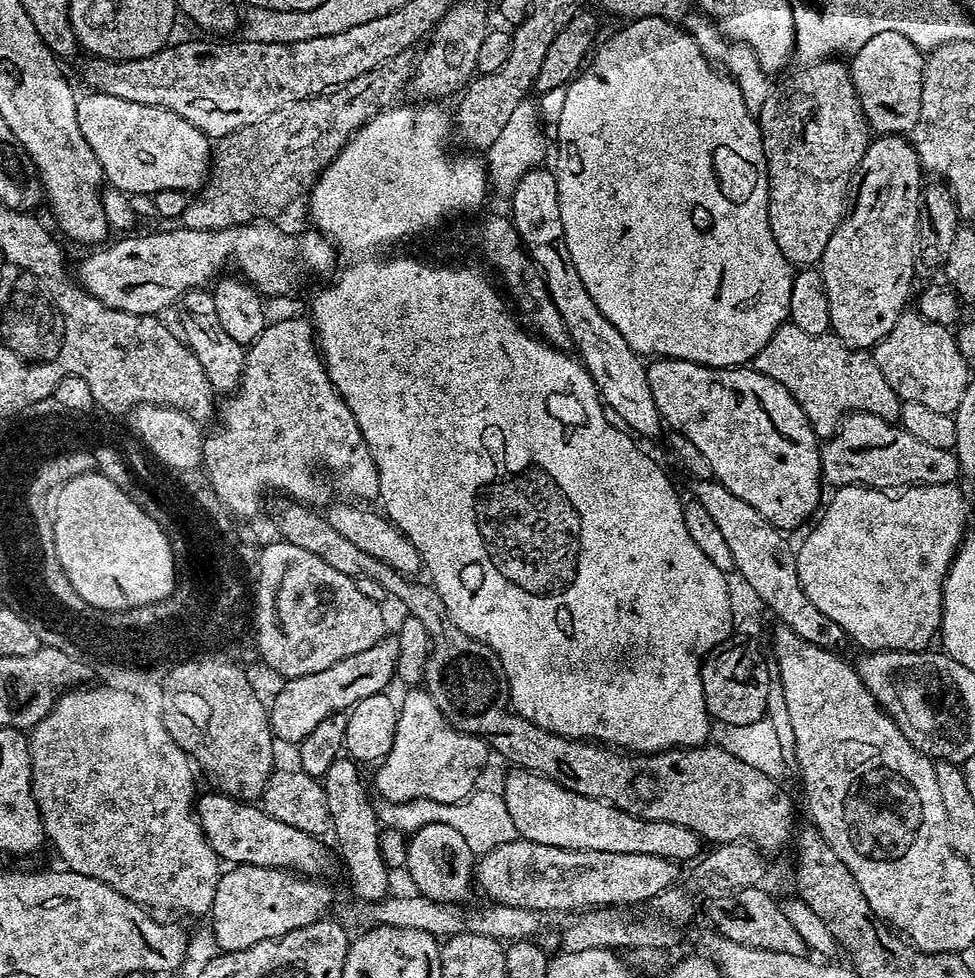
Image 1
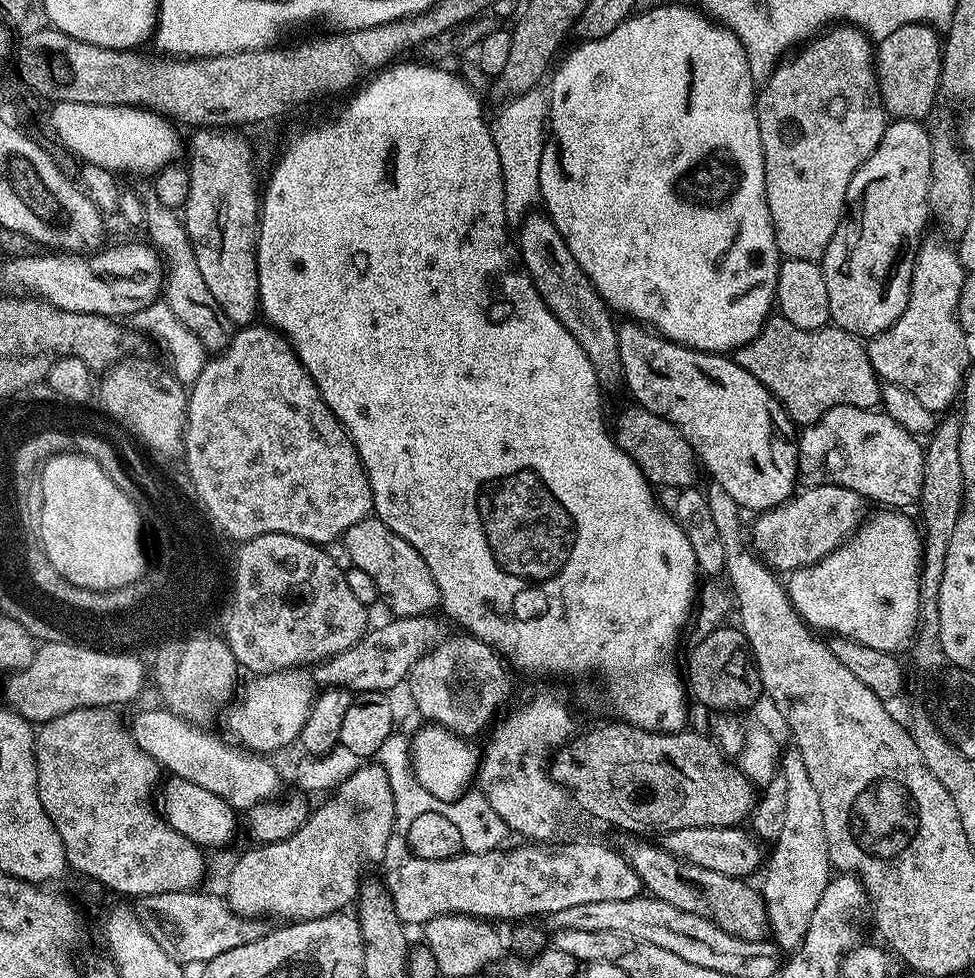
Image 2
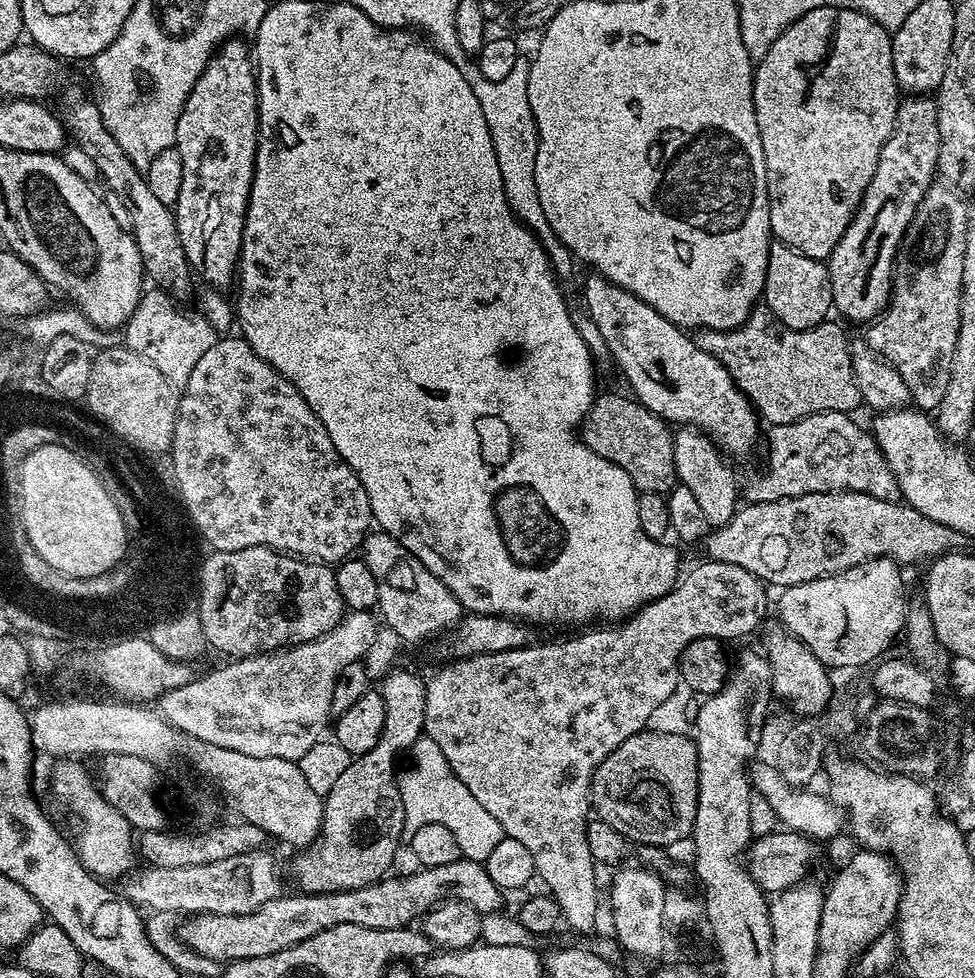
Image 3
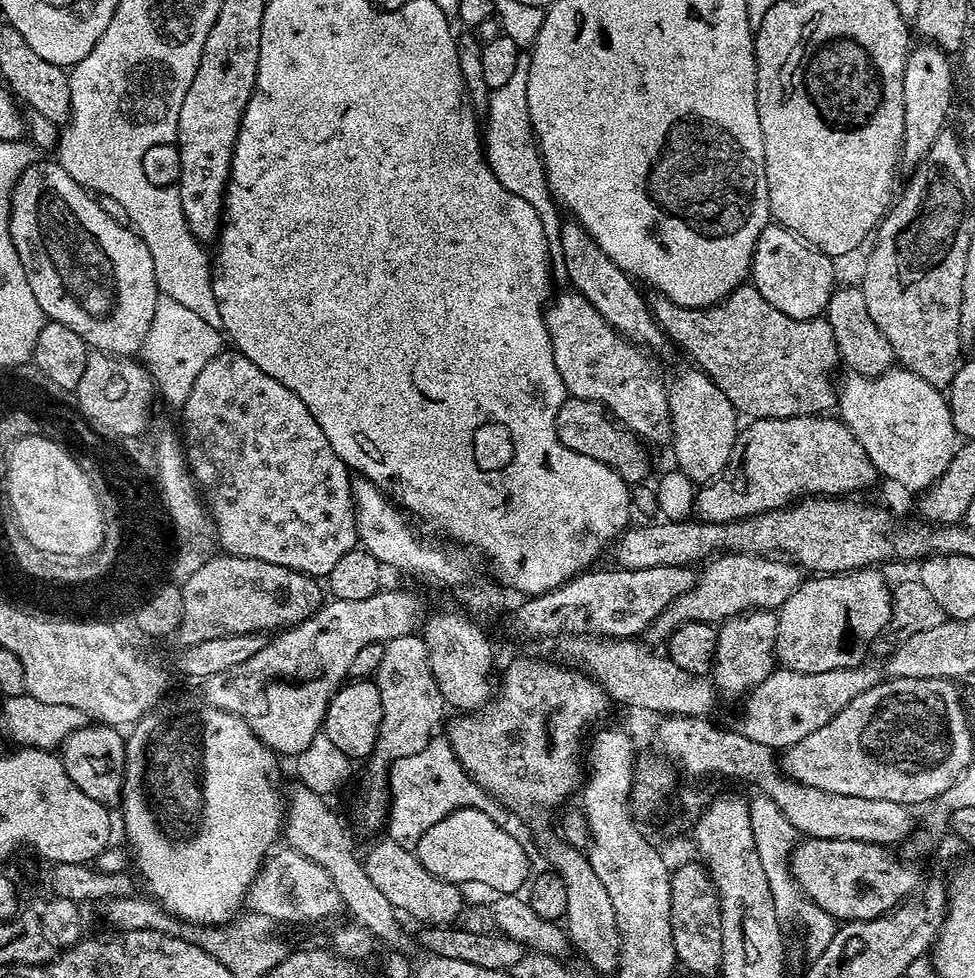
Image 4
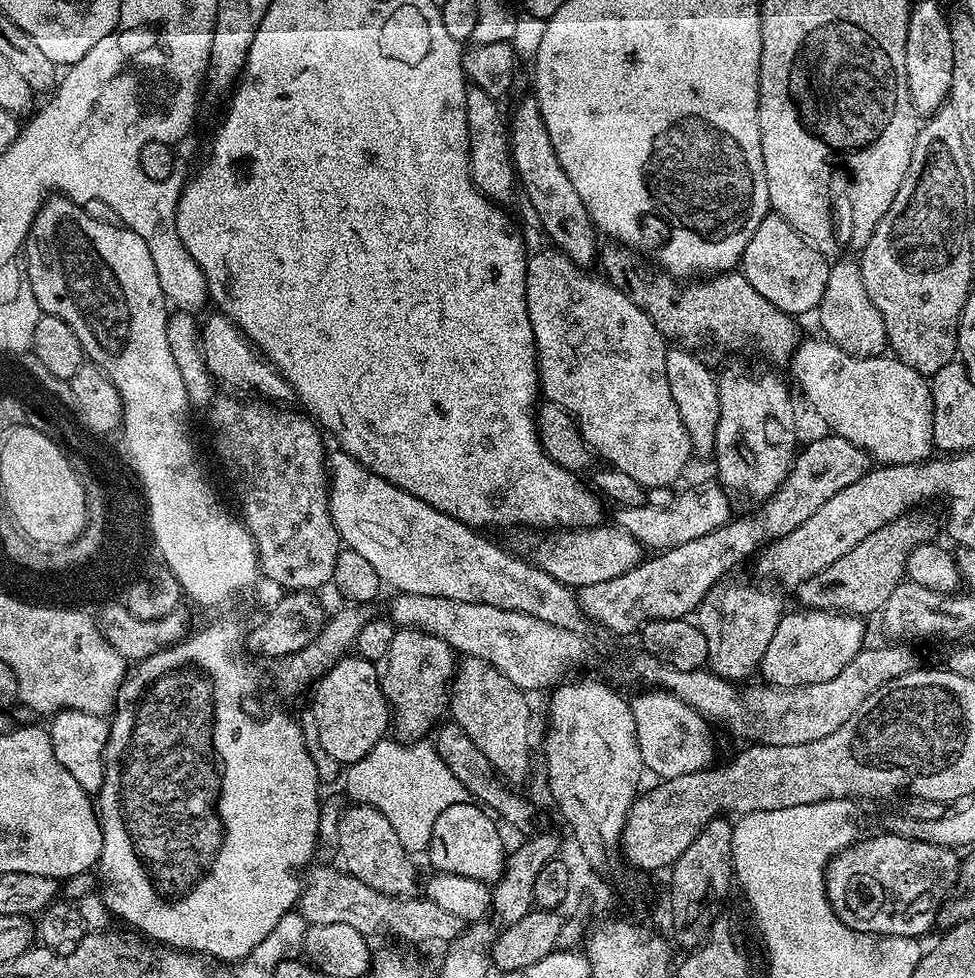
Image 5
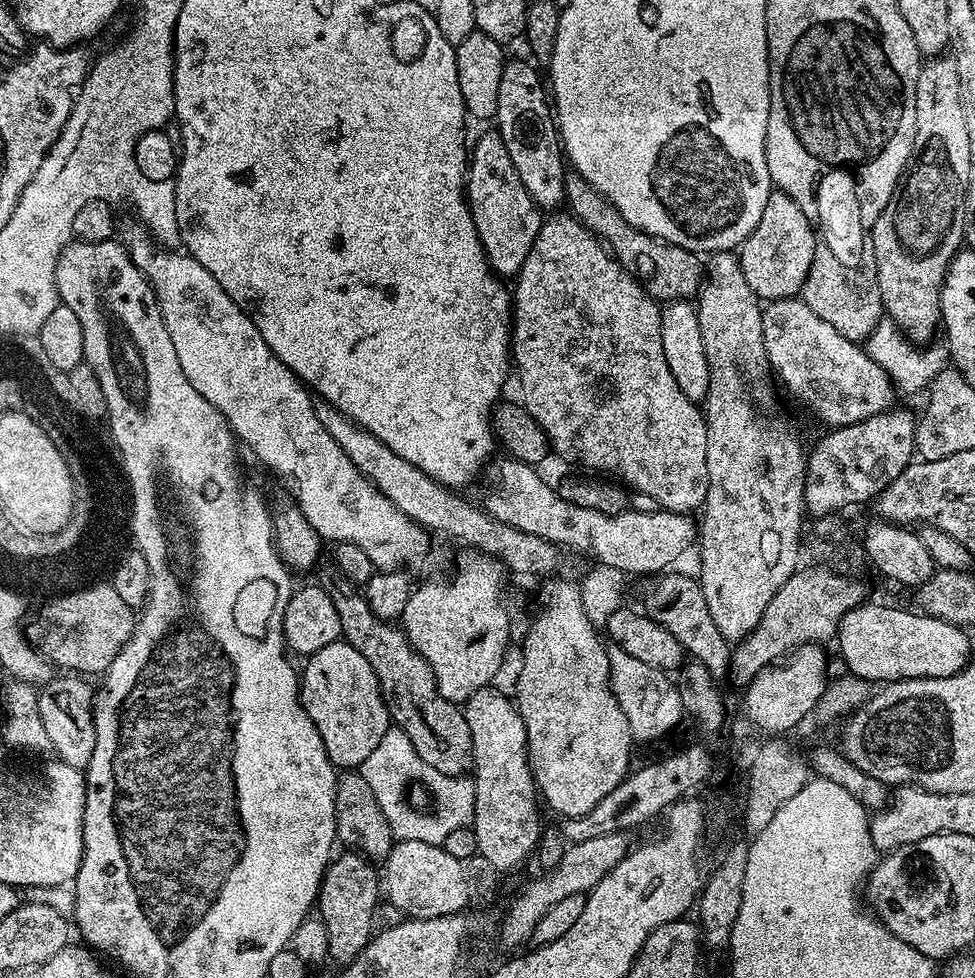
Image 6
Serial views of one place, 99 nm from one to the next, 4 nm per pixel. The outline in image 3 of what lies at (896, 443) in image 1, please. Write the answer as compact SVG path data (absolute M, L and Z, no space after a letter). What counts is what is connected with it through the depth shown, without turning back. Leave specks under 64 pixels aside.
M819 412L804 416L789 424L773 424L768 432L768 457L764 469L756 476L756 481L748 488L747 503L774 502L787 496L818 494L819 492L861 492L883 500L901 499L900 483L886 458L876 437L867 427L852 421L847 412Z

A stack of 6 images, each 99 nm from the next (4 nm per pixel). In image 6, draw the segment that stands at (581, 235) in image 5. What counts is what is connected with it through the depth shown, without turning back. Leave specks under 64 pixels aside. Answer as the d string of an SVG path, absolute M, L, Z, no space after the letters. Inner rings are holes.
M509 59L502 70L498 89L498 110L494 117L502 142L506 144L514 169L541 210L556 208L565 203L564 177L566 157L556 127L554 109L546 91L546 80L535 63ZM533 64L533 65L532 65ZM497 124L497 125L496 125ZM565 168L565 169L564 169Z

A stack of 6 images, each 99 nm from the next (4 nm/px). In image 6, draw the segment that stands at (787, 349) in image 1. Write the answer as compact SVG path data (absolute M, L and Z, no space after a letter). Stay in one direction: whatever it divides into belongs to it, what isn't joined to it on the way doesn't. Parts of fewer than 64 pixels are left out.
M568 174L564 177L564 195L571 215L589 228L600 243L641 281L652 299L657 302L675 300L691 301L699 293L706 279L706 264L695 252L688 252L664 240L654 238L626 222L622 214L601 192L594 190L590 182L580 176Z

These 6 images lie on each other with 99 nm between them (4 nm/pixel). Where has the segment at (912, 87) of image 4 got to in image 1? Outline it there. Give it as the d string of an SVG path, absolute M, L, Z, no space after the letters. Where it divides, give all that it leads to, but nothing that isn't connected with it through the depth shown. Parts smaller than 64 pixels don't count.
M900 134L877 135L869 143L868 152L856 167L855 179L858 183L854 188L854 199L844 219L834 230L830 242L826 242L826 250L818 261L818 271L824 279L826 298L830 302L831 331L846 346L861 350L875 349L909 307L912 275L918 269L916 227L920 217L920 176L920 159L911 139Z

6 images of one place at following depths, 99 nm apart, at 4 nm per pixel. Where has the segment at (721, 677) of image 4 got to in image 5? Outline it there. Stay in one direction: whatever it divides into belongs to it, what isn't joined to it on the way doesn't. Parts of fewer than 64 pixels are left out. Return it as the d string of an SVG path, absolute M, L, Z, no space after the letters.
M732 579L720 580L708 591L706 598L702 598L696 607L694 622L702 634L706 634L711 671L724 680L744 682L738 680L746 679L751 672L759 669L766 646L770 646L774 630L778 630L778 622L786 611L786 605L772 588L759 588L756 584L743 584Z

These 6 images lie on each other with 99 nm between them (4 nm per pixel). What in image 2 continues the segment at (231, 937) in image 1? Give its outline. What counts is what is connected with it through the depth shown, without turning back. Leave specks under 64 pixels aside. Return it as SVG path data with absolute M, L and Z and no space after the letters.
M377 762L361 764L364 765L357 772L350 773L345 780L343 777L337 783L330 796L332 800L309 811L308 820L297 832L273 844L252 846L249 852L242 853L233 862L228 872L226 899L239 916L281 916L284 922L313 920L343 912L359 897L360 885L366 876L364 871L387 854L388 843L396 832L394 791L390 788L387 770Z

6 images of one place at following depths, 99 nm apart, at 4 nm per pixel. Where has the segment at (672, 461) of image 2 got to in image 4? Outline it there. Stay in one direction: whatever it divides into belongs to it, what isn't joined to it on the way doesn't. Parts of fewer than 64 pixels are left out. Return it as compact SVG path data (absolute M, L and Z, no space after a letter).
M567 397L555 418L555 433L567 449L610 466L630 486L641 485L650 470L647 447L639 437L609 416L595 400Z

